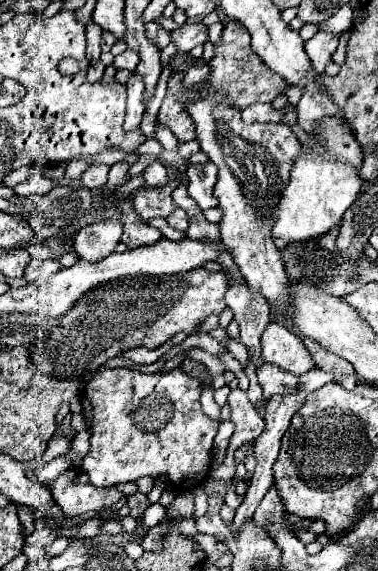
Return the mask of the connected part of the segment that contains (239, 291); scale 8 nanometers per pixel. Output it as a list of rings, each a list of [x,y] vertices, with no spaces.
[[[229,253],[219,257],[217,263],[223,265],[225,273],[233,275],[231,277],[233,287],[229,287],[225,301],[227,301],[227,307],[235,313],[235,321],[239,323],[239,329],[241,329],[239,341],[247,347],[247,353],[249,353],[255,369],[259,369],[263,365],[261,333],[265,331],[265,325],[271,321],[269,303],[265,301],[265,297],[261,297],[261,293],[257,293],[255,289],[249,289],[249,285],[245,285],[245,281],[241,279],[241,271],[237,269],[237,265]]]

